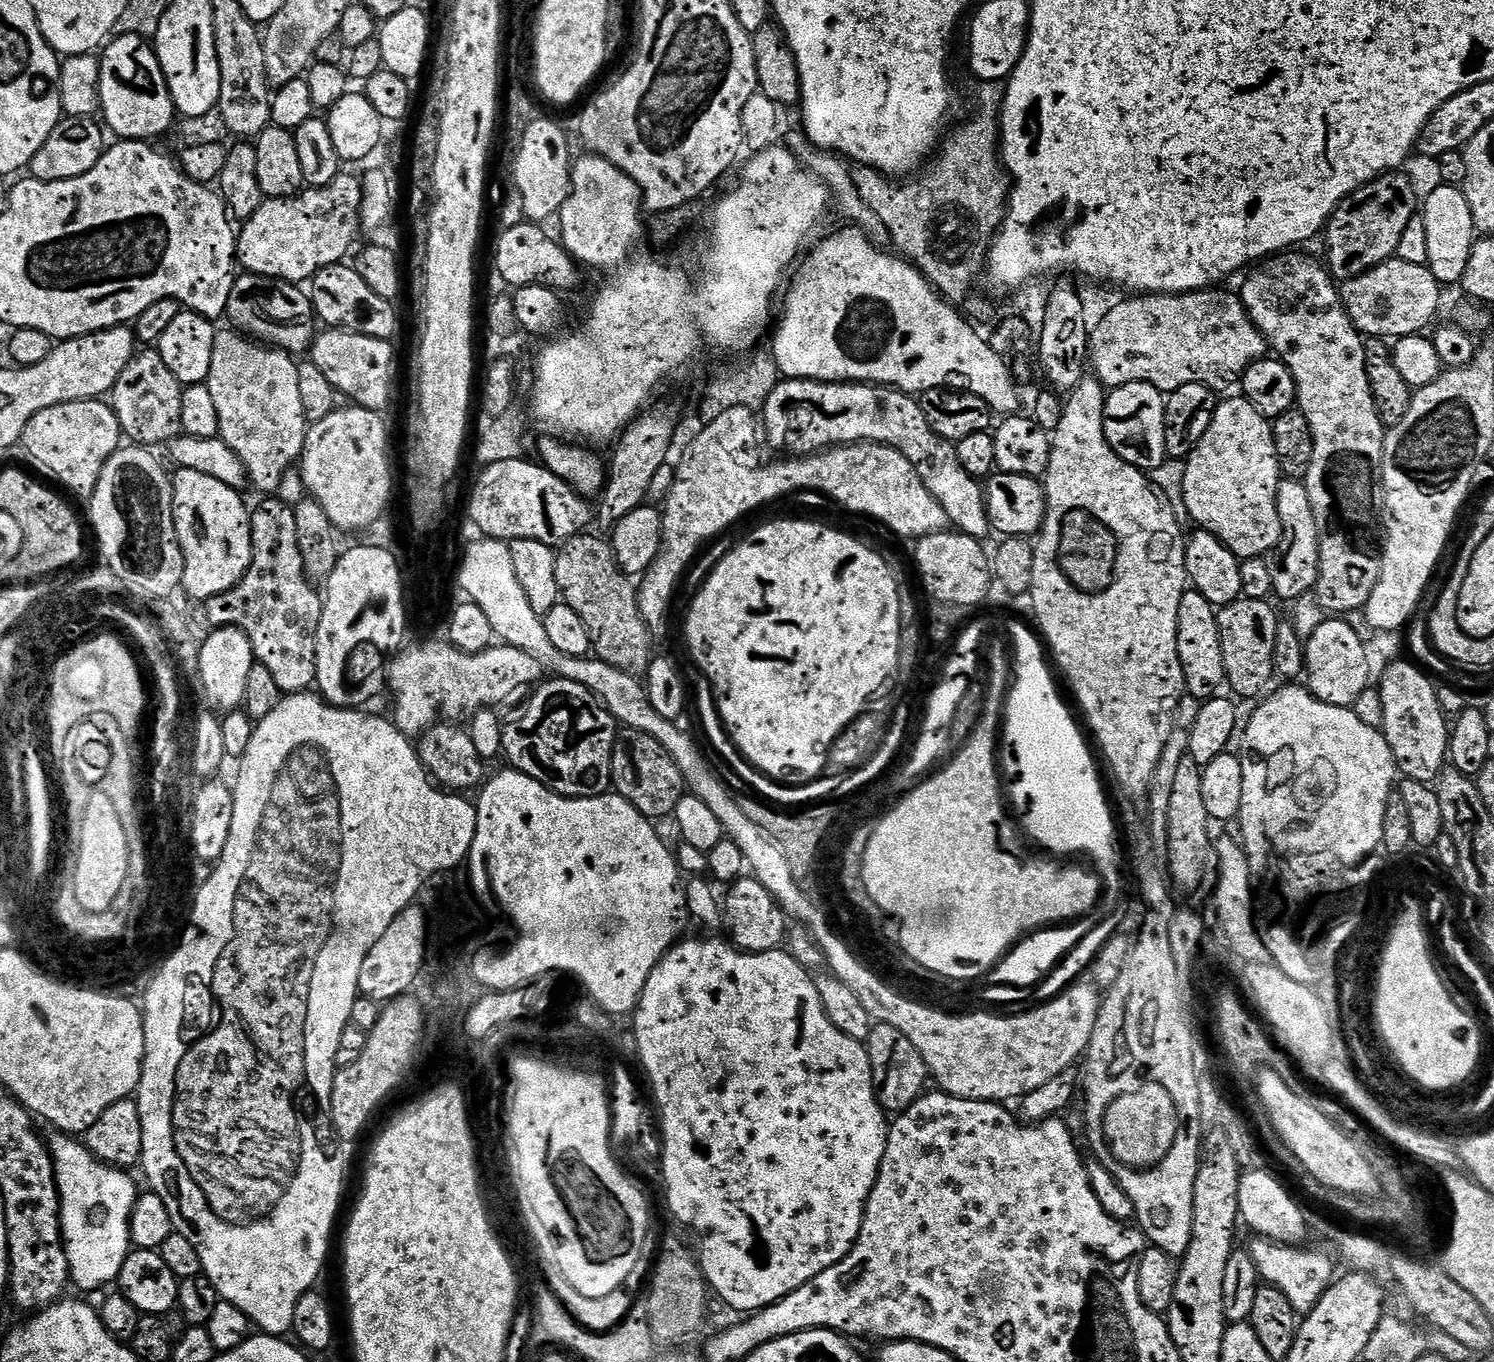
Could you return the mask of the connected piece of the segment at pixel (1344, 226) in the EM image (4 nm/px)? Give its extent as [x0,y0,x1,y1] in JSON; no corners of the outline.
[1322,170,1422,281]

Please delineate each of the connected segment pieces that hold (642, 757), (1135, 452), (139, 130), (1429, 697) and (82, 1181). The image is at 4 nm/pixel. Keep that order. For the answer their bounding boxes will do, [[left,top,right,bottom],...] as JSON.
[[612,730,686,822],[1104,382,1166,470],[100,36,178,141],[1378,660,1450,784],[47,1134,138,1292]]

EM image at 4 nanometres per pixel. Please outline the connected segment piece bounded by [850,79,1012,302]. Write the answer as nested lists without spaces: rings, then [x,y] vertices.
[[[990,79],[975,81],[974,100],[976,108],[974,114],[964,121],[949,137],[943,139],[940,146],[942,158],[935,166],[928,178],[916,184],[892,181],[876,168],[855,163],[850,174],[860,197],[888,227],[894,248],[909,263],[914,263],[940,294],[949,301],[960,302],[968,296],[970,287],[981,276],[987,265],[987,253],[991,241],[1007,216],[1007,209],[1011,195],[1011,177],[1008,175],[1000,148],[1000,118],[1004,108],[1005,94],[1008,92],[1007,81]]]

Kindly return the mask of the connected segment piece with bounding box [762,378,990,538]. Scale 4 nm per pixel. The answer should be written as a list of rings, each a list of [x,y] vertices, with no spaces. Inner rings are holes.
[[[781,379],[770,394],[762,409],[762,432],[766,444],[776,454],[795,454],[797,457],[811,456],[813,452],[823,452],[829,448],[846,444],[884,444],[888,448],[898,450],[914,466],[918,478],[930,490],[930,494],[946,510],[948,523],[955,531],[964,532],[968,536],[984,538],[989,535],[988,502],[984,498],[981,481],[976,480],[966,470],[962,470],[962,462],[958,462],[953,441],[943,440],[926,422],[926,414],[922,414],[922,406],[915,395],[899,392],[897,388],[889,388],[883,384],[861,384],[859,382],[822,382],[821,380],[789,380]]]

